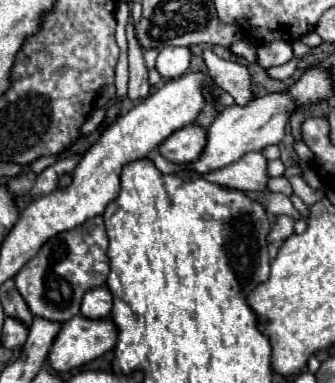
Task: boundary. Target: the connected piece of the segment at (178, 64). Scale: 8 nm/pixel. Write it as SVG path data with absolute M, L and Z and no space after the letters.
M168 46L168 48L162 48L158 52L158 58L156 58L156 70L162 78L178 78L182 76L188 66L190 66L190 50L188 48L182 48L182 46Z

